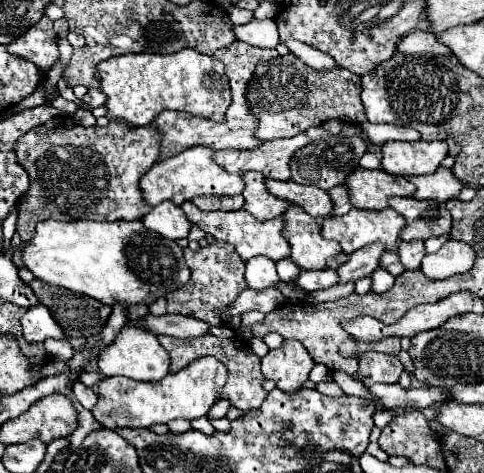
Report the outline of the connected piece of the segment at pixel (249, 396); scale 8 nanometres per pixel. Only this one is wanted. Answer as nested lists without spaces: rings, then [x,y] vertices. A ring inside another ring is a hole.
[[[213,334],[209,336],[201,336],[201,338],[189,338],[189,340],[181,340],[181,338],[173,338],[173,336],[159,336],[159,344],[169,352],[171,356],[171,368],[169,372],[175,374],[179,372],[181,368],[185,368],[187,364],[191,364],[193,360],[201,358],[201,356],[215,356],[217,360],[221,360],[227,370],[229,370],[229,376],[227,376],[227,384],[223,386],[221,390],[221,396],[219,398],[225,398],[231,402],[231,406],[237,406],[241,410],[259,410],[267,392],[261,388],[261,382],[263,382],[263,374],[259,370],[259,356],[253,354],[253,350],[249,348],[249,342],[241,336],[235,336],[235,338],[229,338],[229,340],[223,340],[223,338],[217,338]]]

